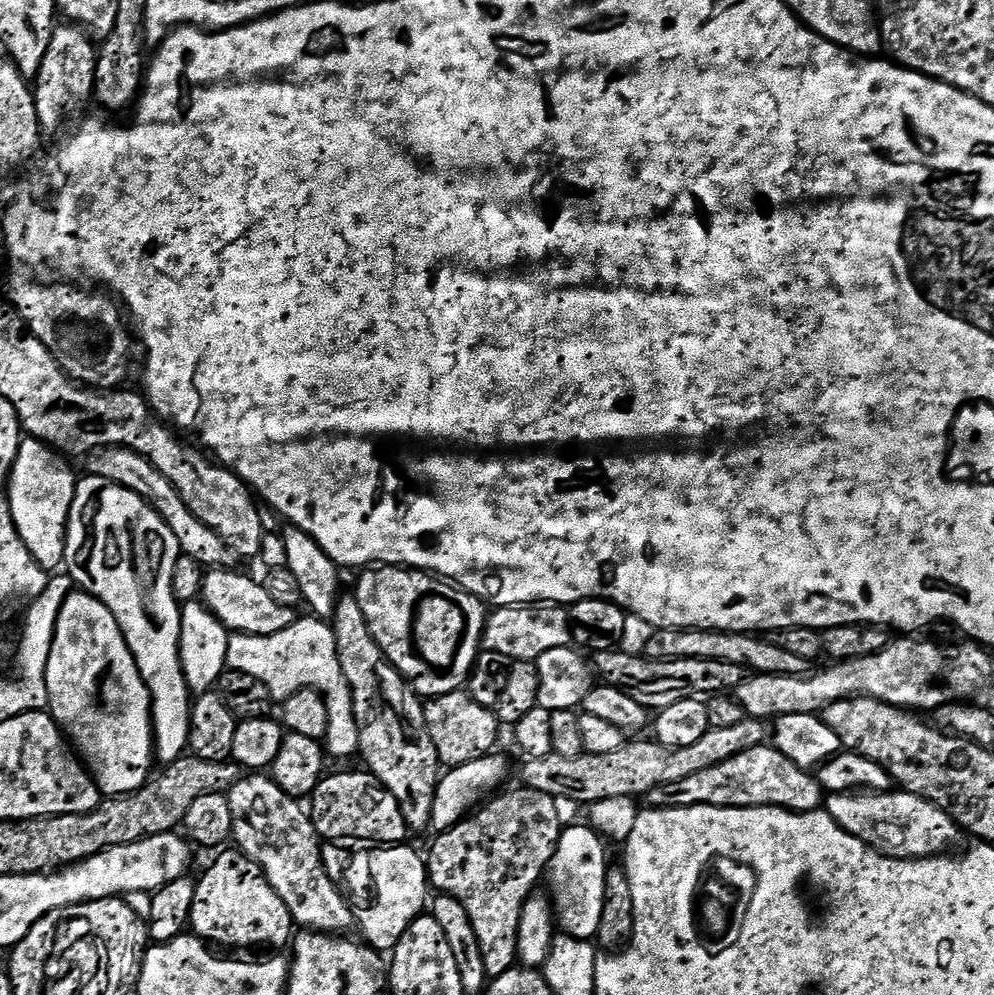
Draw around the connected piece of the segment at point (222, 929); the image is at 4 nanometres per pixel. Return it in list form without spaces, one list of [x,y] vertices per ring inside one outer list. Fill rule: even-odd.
[[[224,850],[220,856],[204,872],[204,877],[199,877],[194,894],[194,906],[192,907],[192,919],[190,928],[195,935],[205,942],[217,940],[228,948],[260,948],[263,944],[269,944],[272,950],[289,943],[294,936],[294,921],[286,902],[278,896],[274,886],[264,877],[264,872],[250,857],[239,850]]]

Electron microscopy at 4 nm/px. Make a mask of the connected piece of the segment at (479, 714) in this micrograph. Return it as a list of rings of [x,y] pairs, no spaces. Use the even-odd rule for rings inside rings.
[[[467,691],[451,692],[429,699],[424,704],[424,717],[441,765],[456,768],[460,764],[474,762],[489,755],[495,749],[492,747],[496,744],[496,728],[498,729],[496,713],[491,708],[478,706],[478,702],[474,702]]]

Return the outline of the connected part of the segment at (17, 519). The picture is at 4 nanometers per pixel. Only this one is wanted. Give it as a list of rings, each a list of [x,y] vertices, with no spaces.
[[[31,438],[21,439],[18,458],[14,458],[6,485],[10,510],[14,514],[14,526],[18,526],[22,542],[26,542],[26,550],[34,554],[34,562],[38,562],[38,566],[49,570],[59,569],[63,565],[70,506],[74,502],[78,483],[78,476],[72,473],[67,462],[51,444],[43,444],[41,440]]]

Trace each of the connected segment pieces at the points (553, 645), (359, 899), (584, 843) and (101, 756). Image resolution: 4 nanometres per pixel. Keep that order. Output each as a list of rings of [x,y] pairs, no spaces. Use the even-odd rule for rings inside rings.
[[[506,604],[495,609],[496,612],[484,622],[482,648],[485,652],[506,654],[513,660],[535,661],[546,654],[546,650],[569,647],[572,639],[572,617],[569,609],[554,604]]]
[[[342,838],[335,843],[325,843],[322,848],[325,868],[332,870],[336,860],[340,863],[338,880],[352,910],[355,927],[360,927],[359,935],[381,954],[391,953],[402,934],[406,934],[409,926],[425,911],[430,900],[425,857],[408,847],[407,843],[369,846],[354,838]]]
[[[569,825],[561,831],[554,858],[549,864],[548,876],[550,880],[552,878],[550,894],[559,929],[579,940],[595,939],[602,918],[608,862],[601,841],[601,835],[589,825]]]
[[[74,590],[66,602],[62,602],[44,686],[48,689],[47,711],[52,713],[61,732],[78,749],[78,755],[91,774],[92,781],[100,787],[105,797],[129,796],[148,783],[154,765],[152,695],[148,693],[146,682],[126,646],[114,614],[89,592]]]

